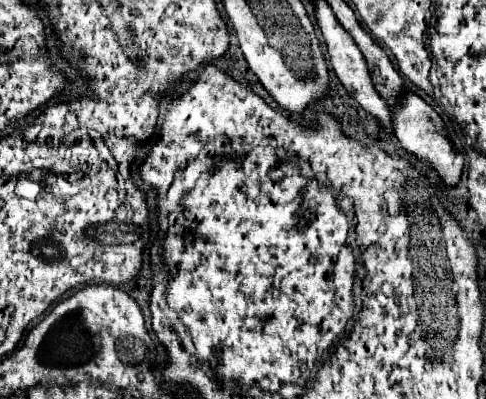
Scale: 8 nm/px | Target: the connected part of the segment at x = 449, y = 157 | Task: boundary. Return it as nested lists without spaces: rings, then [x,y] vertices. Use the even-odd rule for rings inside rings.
[[[406,91],[400,99],[402,105],[392,107],[392,117],[394,117],[394,135],[398,137],[402,149],[414,157],[418,157],[422,163],[428,163],[438,177],[442,179],[442,183],[446,187],[456,187],[462,175],[462,165],[464,165],[464,157],[460,153],[456,153],[454,145],[448,139],[448,133],[444,129],[444,121],[440,119],[440,115],[424,101],[420,99],[416,93]]]

